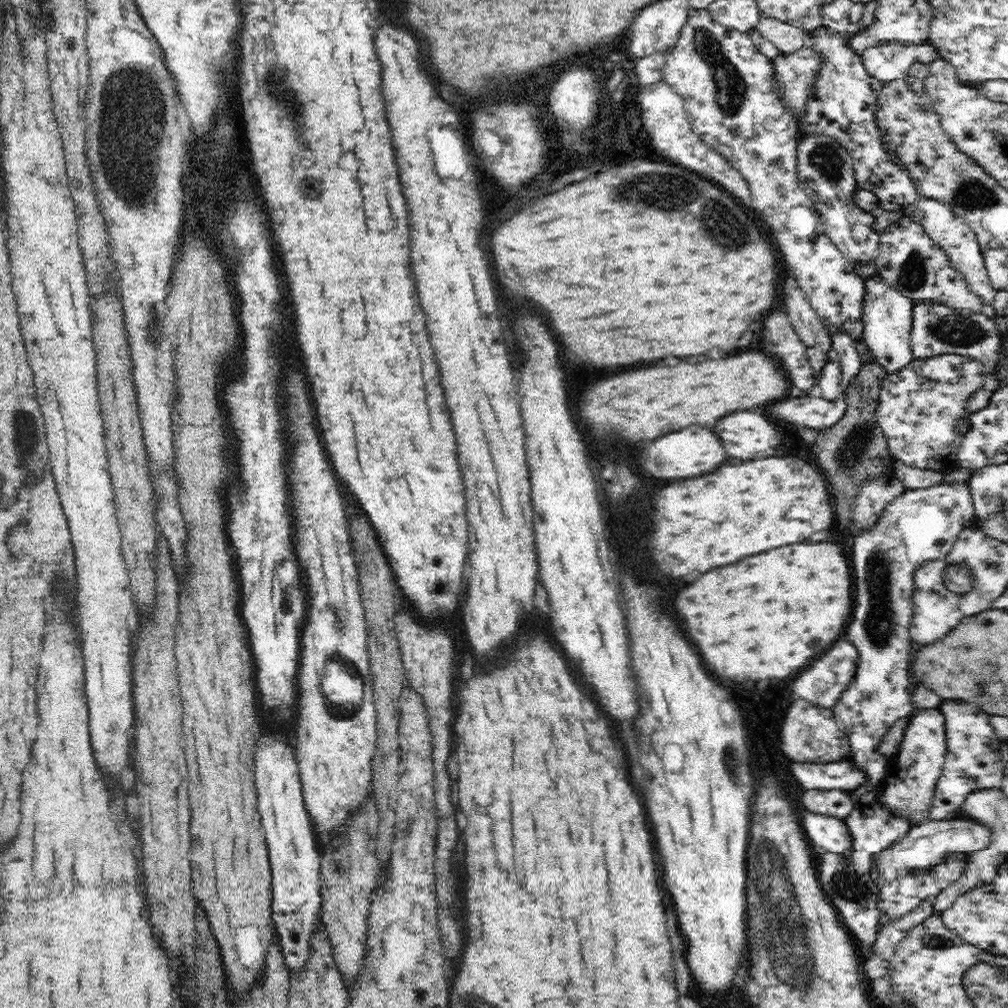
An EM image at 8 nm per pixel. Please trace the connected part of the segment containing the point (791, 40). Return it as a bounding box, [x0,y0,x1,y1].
[754,17,808,53]

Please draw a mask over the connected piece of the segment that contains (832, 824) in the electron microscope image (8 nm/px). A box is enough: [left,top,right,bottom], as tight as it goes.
[804,812,855,855]

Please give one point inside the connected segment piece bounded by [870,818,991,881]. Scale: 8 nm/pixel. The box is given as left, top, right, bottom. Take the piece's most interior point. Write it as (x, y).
(930, 842)

